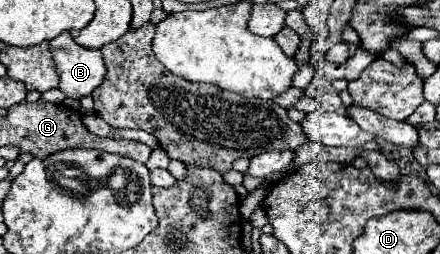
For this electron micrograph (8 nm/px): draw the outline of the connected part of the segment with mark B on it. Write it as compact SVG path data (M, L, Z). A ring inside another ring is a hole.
M60 33L50 41L50 51L66 97L80 99L102 83L106 67L98 49L82 49L70 33Z

